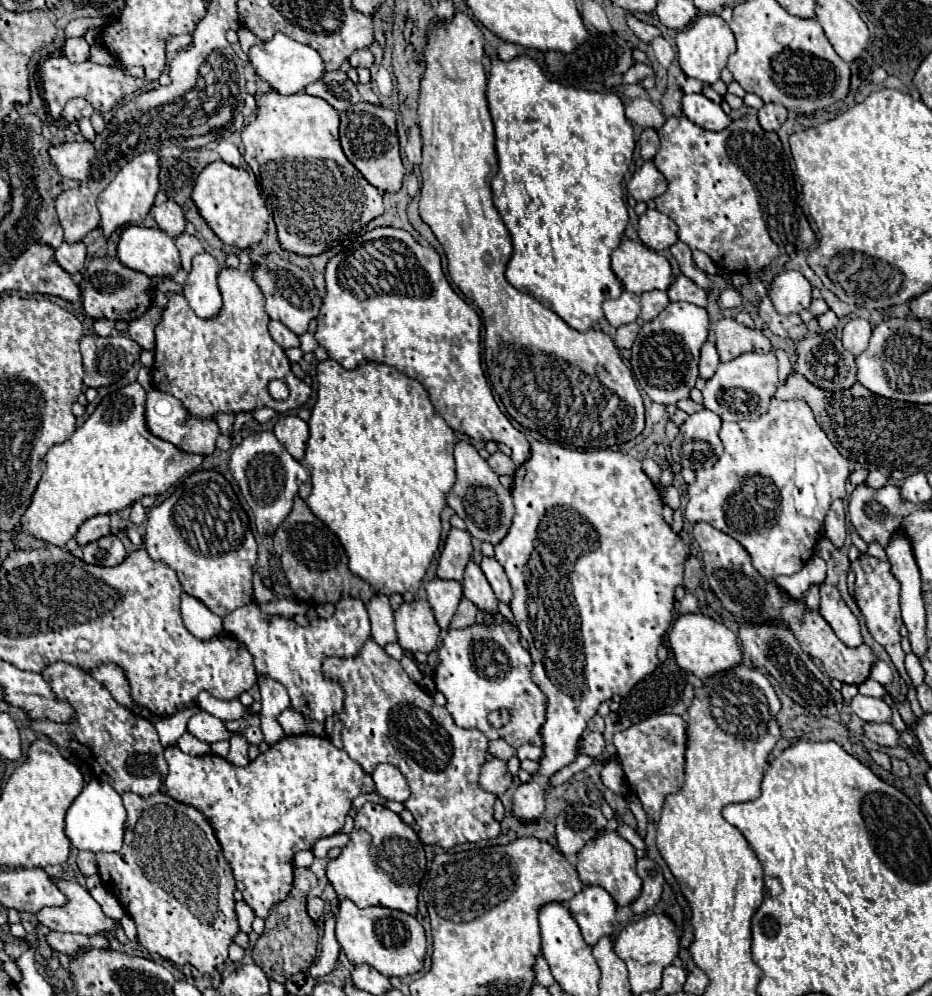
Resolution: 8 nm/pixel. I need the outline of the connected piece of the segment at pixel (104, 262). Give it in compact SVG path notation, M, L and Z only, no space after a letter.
M101 257L93 259L87 265L85 277L85 291L83 291L83 307L85 313L93 319L113 319L113 321L133 321L145 313L145 309L151 307L151 289L149 289L149 277L137 271L131 271L123 267L115 257Z

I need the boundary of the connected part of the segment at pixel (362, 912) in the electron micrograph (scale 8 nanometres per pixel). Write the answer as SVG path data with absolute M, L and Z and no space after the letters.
M343 899L339 903L335 933L347 959L355 965L367 963L387 977L413 975L423 969L423 959L427 951L427 937L425 937L423 925L415 917L403 911L395 911L387 907L359 909L353 901Z

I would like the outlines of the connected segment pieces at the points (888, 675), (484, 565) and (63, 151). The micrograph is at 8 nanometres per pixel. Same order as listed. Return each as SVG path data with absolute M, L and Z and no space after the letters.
M875 661L873 669L871 669L871 679L879 681L881 685L891 685L893 679L895 679L895 675L893 675L893 669L891 669L887 663Z
M483 557L481 559L481 569L483 569L487 581L491 583L497 599L509 603L513 595L511 595L511 585L509 585L509 579L507 579L505 569L501 567L501 563L495 557Z
M89 141L61 143L57 147L51 147L49 155L53 157L53 161L63 177L79 179L79 181L89 179L89 173L93 169L93 161L95 161L93 143L89 143Z

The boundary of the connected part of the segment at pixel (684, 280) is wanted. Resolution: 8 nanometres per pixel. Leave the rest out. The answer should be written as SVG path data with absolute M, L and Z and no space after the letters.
M677 275L667 293L669 293L671 301L687 301L687 303L693 303L693 305L699 305L699 307L707 305L705 289L701 289L697 283L693 283L685 275Z

